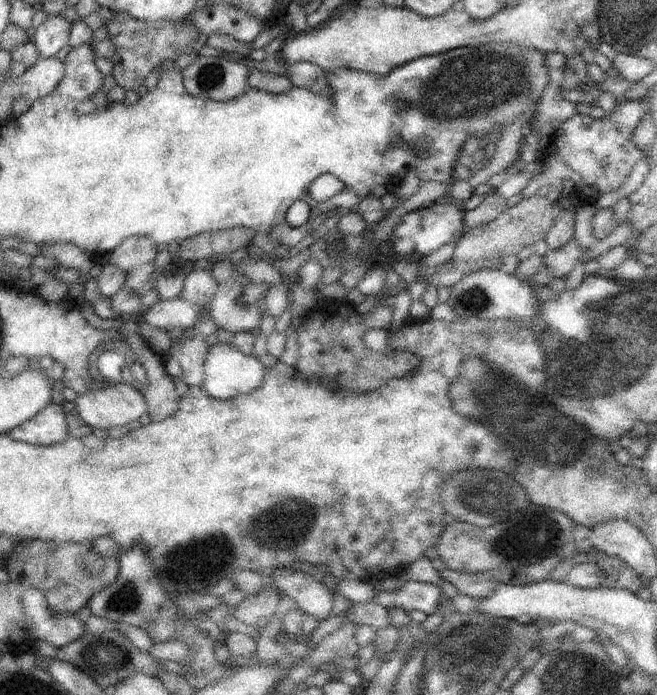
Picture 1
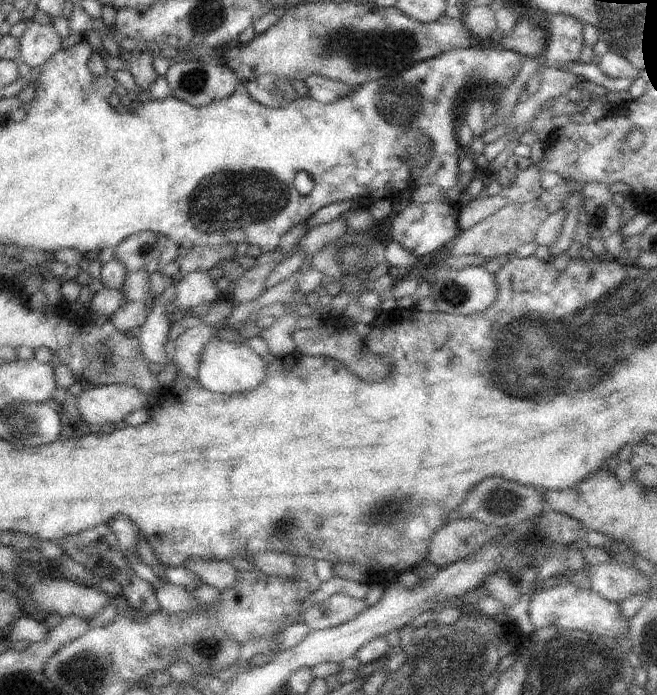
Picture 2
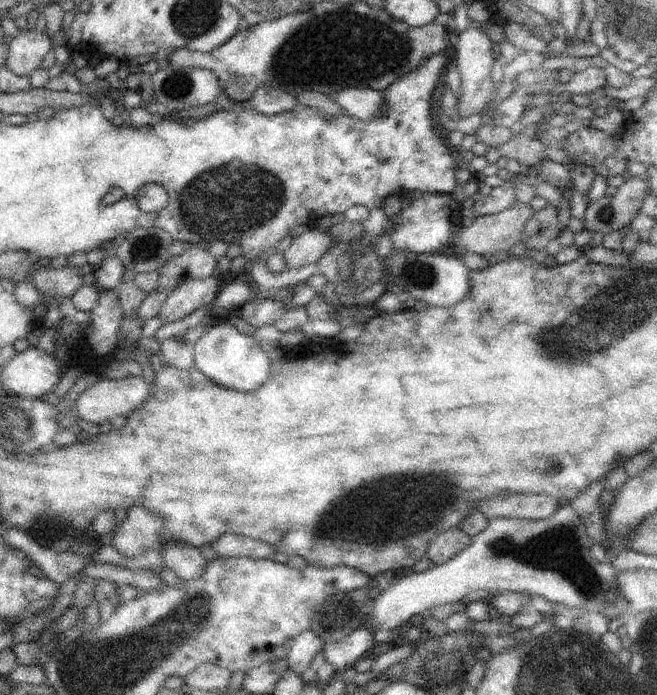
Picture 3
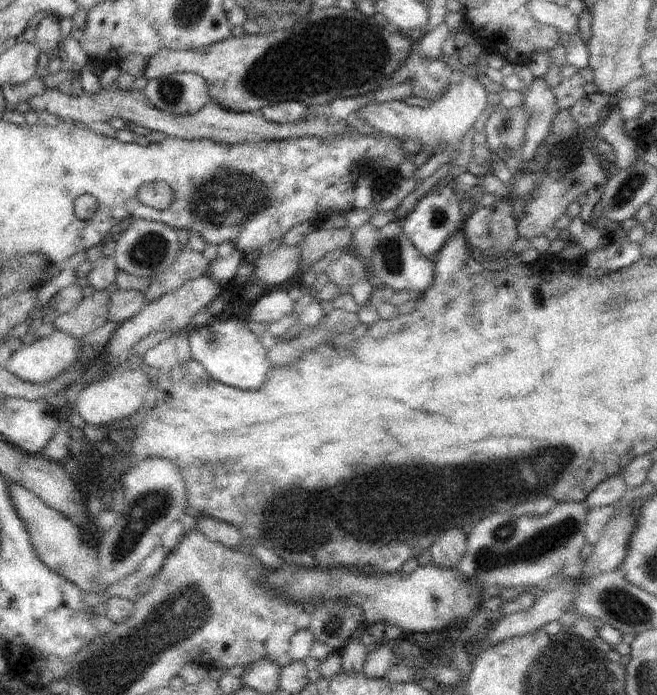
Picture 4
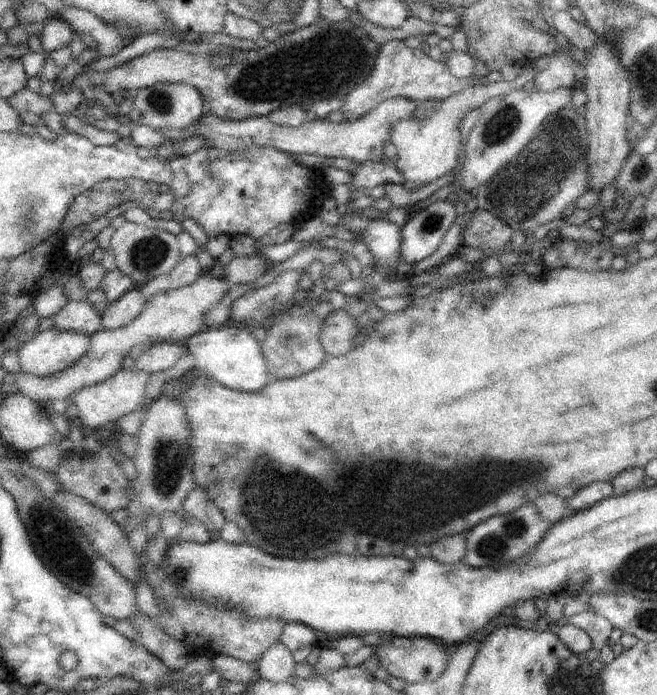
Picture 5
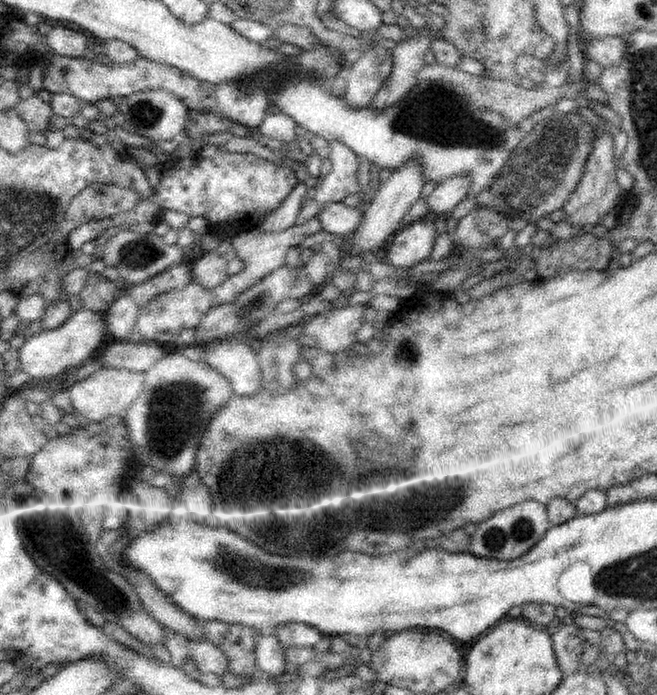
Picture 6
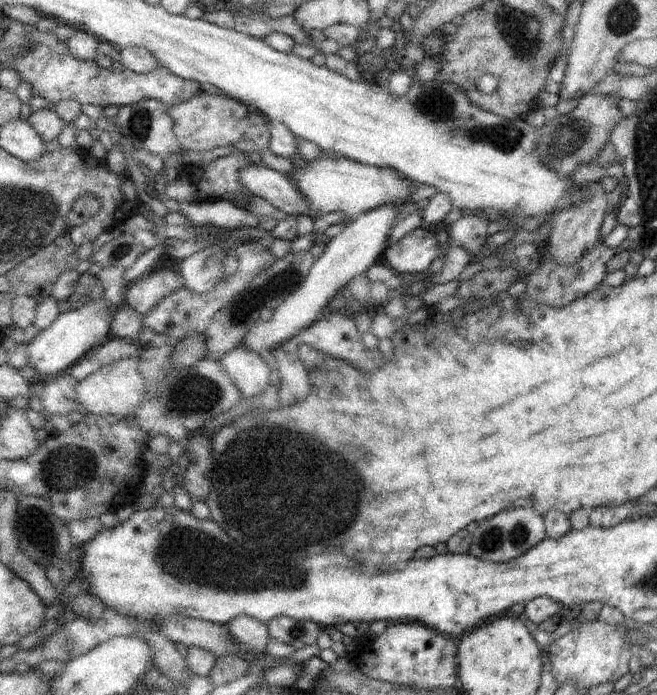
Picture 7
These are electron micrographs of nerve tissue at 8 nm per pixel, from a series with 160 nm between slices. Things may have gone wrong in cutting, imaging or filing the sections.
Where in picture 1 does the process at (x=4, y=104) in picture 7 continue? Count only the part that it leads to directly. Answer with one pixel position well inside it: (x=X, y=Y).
(x=51, y=36)

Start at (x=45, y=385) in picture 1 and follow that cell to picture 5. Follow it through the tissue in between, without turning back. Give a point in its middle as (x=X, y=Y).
(x=49, y=353)

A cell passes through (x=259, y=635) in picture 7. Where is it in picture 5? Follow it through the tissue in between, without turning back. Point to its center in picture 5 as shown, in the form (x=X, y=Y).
(x=278, y=665)

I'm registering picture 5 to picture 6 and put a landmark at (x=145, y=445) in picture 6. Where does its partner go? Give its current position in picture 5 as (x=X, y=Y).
(x=149, y=444)

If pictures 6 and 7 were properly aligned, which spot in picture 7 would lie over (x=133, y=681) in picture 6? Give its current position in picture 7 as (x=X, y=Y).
(x=129, y=682)

